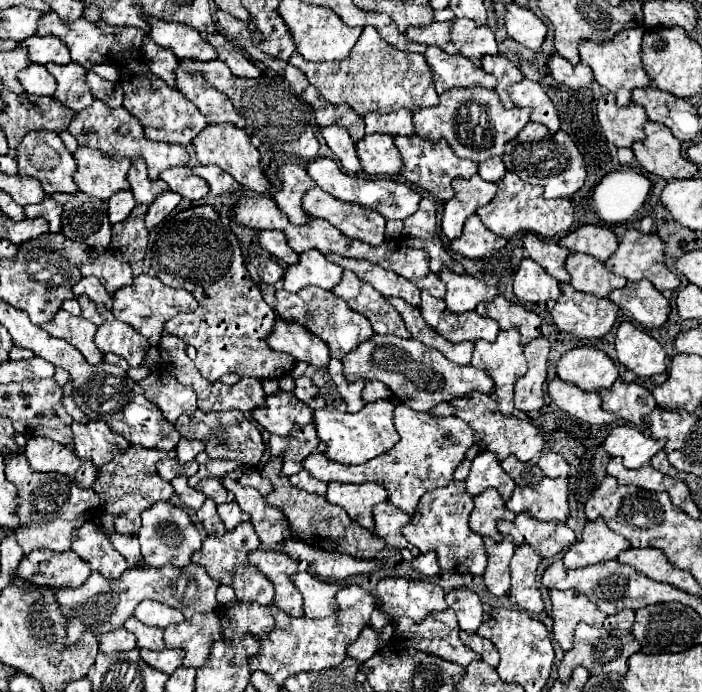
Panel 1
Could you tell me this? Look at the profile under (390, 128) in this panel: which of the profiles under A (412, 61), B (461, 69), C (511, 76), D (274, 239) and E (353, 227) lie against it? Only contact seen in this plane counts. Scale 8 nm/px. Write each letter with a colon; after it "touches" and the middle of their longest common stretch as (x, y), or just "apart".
A: touches (389, 113)
B: apart
C: apart
D: apart
E: apart

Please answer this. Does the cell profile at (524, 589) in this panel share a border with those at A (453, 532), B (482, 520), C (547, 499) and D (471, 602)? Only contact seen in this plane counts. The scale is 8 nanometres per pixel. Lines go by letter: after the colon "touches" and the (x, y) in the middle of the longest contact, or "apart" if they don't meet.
A: apart
B: apart
C: apart
D: apart

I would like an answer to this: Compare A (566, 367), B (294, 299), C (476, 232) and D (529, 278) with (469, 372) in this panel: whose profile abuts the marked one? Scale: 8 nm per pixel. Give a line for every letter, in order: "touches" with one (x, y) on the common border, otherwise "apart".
A: apart
B: touches (357, 346)
C: apart
D: apart

